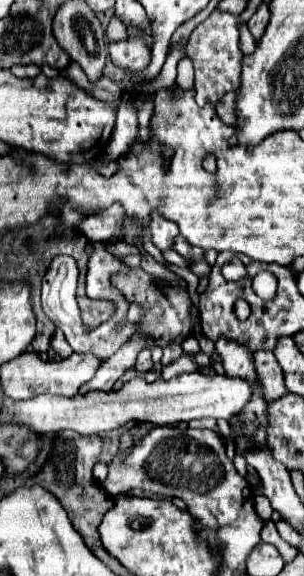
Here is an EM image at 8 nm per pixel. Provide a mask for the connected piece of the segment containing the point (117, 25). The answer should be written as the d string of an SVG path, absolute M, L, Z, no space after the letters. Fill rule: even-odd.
M111 17L111 21L109 21L105 33L107 33L109 41L123 41L123 39L127 37L127 27L125 27L125 23L123 23L121 19Z

